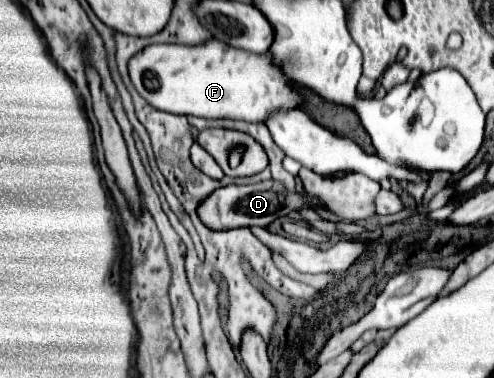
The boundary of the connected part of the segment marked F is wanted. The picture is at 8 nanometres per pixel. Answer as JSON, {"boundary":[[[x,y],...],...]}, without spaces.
{"boundary":[[[217,38],[197,46],[147,46],[129,60],[129,76],[153,108],[207,120],[229,118],[263,124],[275,110],[295,110],[305,104],[305,96],[293,88],[293,80],[279,70],[269,52],[251,54]]]}

